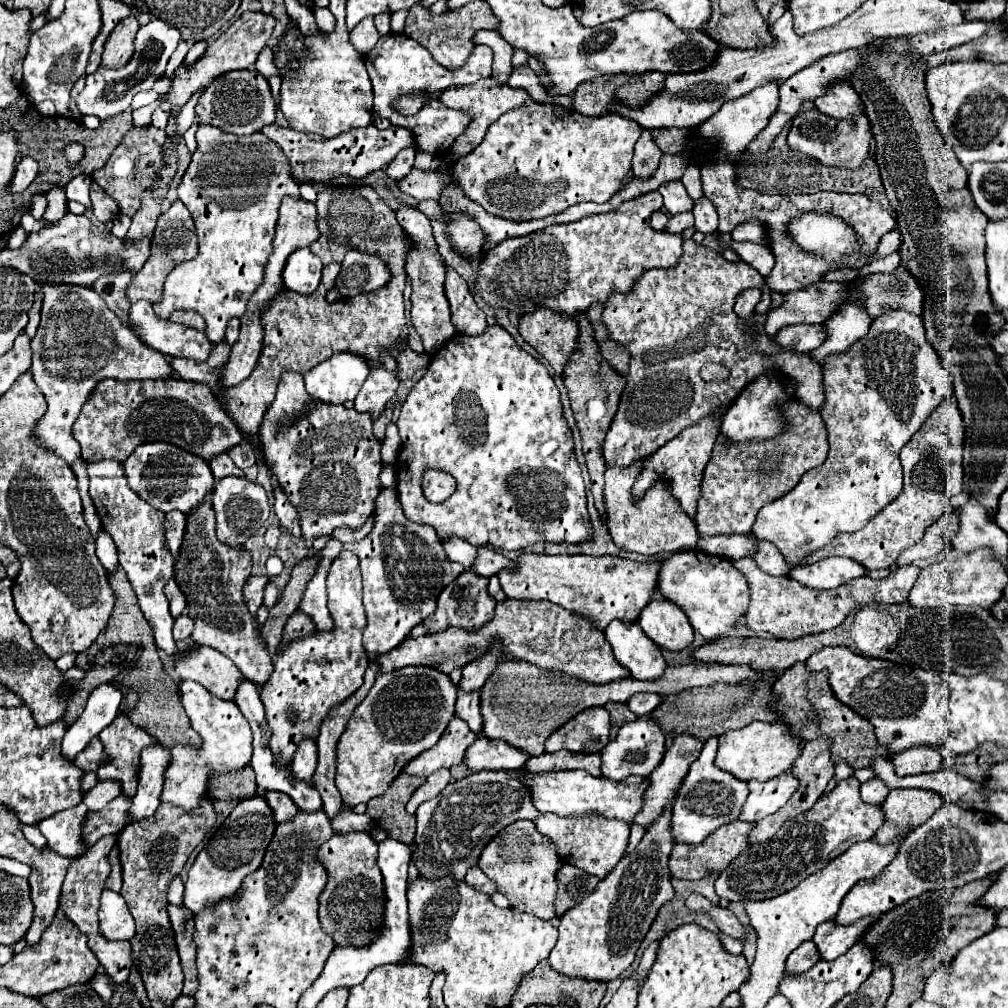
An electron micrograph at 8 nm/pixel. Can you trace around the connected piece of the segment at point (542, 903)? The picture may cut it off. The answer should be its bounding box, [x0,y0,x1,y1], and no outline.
[477,821,561,921]

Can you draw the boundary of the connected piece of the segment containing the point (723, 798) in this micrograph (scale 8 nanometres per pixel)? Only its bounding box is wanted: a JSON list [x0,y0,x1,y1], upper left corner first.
[671,737,749,845]

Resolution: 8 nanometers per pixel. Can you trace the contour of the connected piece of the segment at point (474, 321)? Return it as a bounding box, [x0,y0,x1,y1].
[445,269,487,335]

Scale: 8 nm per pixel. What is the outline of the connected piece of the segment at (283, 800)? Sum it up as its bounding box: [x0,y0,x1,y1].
[265,791,297,823]

